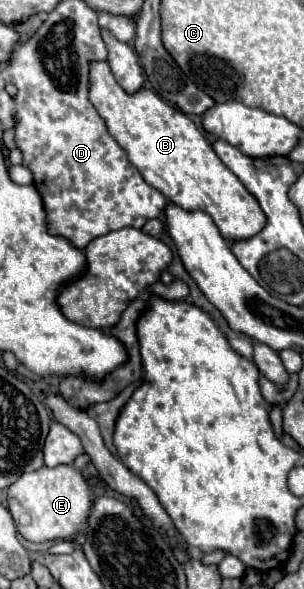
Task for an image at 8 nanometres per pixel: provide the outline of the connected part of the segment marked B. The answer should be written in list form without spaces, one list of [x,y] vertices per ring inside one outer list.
[[[106,62],[90,64],[90,102],[106,122],[114,140],[128,152],[130,162],[138,168],[142,178],[172,204],[190,212],[206,212],[220,234],[230,242],[248,240],[264,228],[266,214],[258,200],[222,164],[214,148],[184,112],[166,104],[150,90],[140,90],[132,96],[126,94],[114,80]]]

